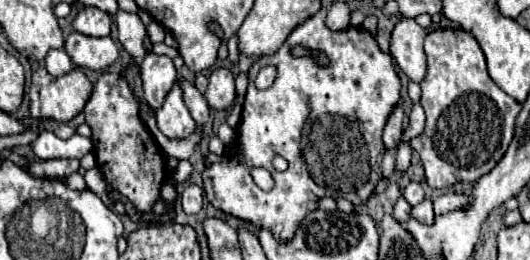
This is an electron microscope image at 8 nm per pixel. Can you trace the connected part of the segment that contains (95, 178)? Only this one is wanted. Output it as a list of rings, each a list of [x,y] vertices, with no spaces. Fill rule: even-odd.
[[[98,166],[87,170],[86,174],[84,175],[84,180],[87,188],[94,191],[94,193],[96,193],[96,195],[102,199],[106,206],[114,206],[115,201],[109,198],[107,192],[105,192],[107,189],[107,184]]]

